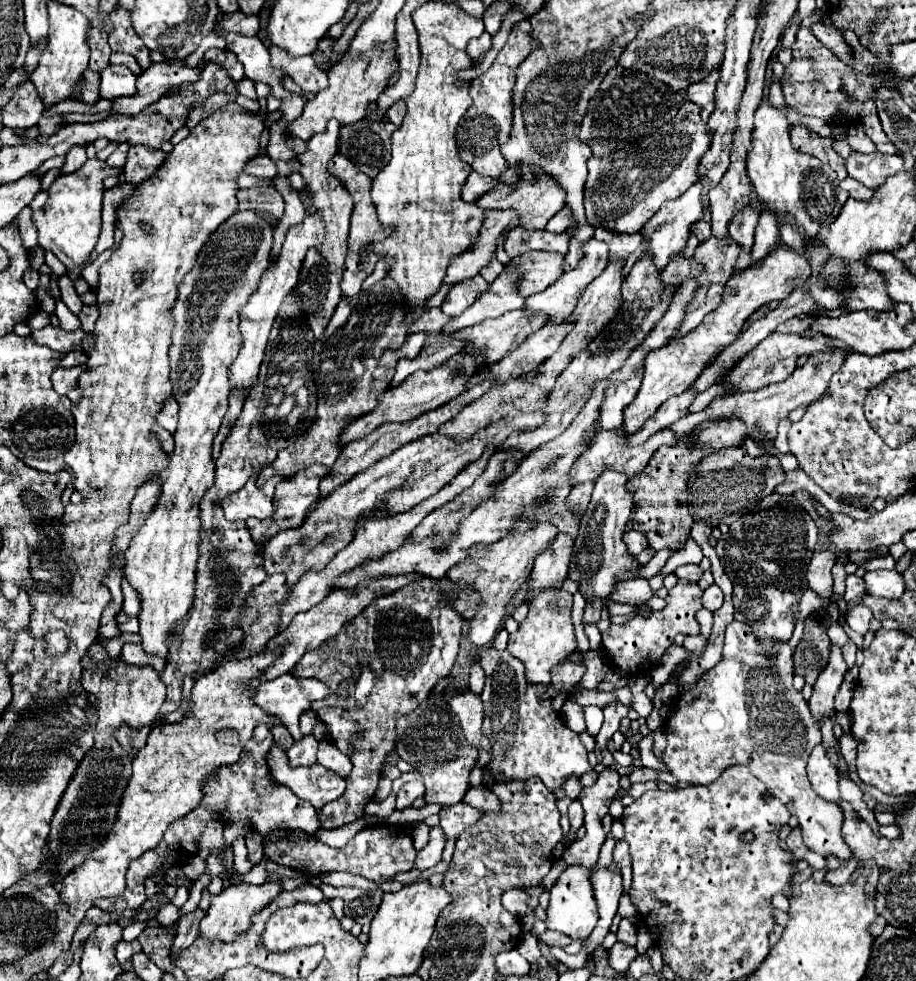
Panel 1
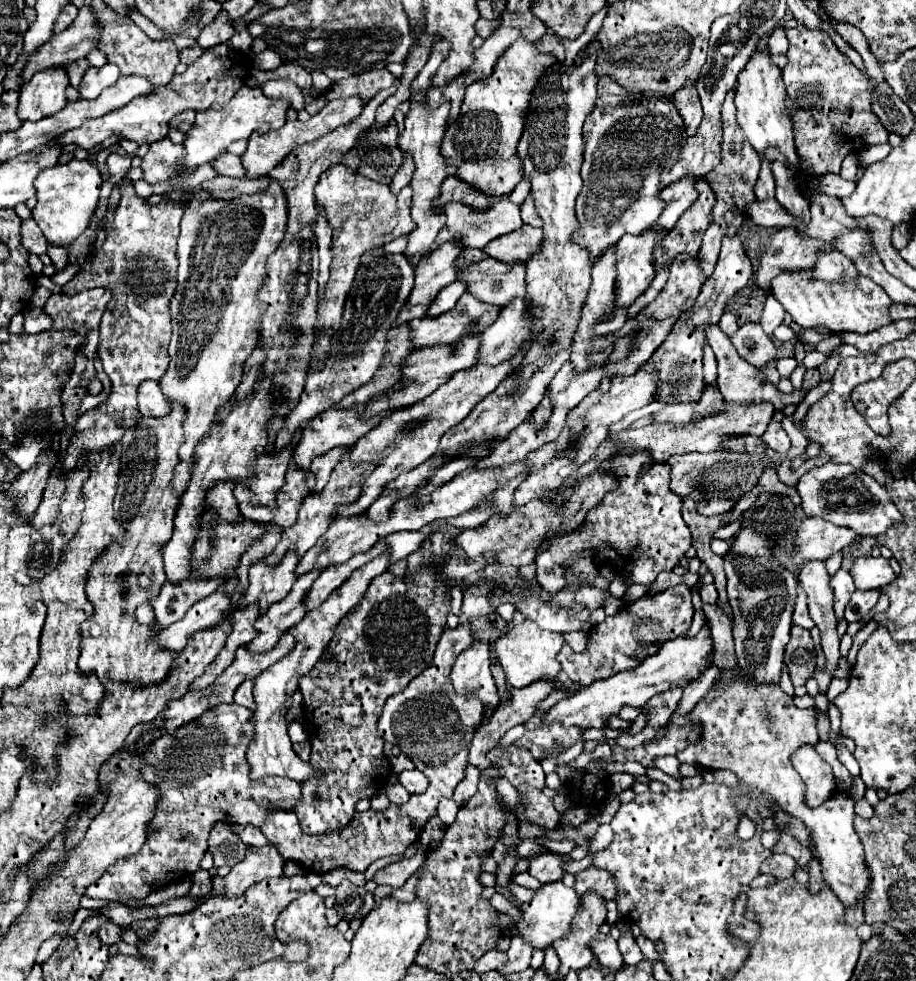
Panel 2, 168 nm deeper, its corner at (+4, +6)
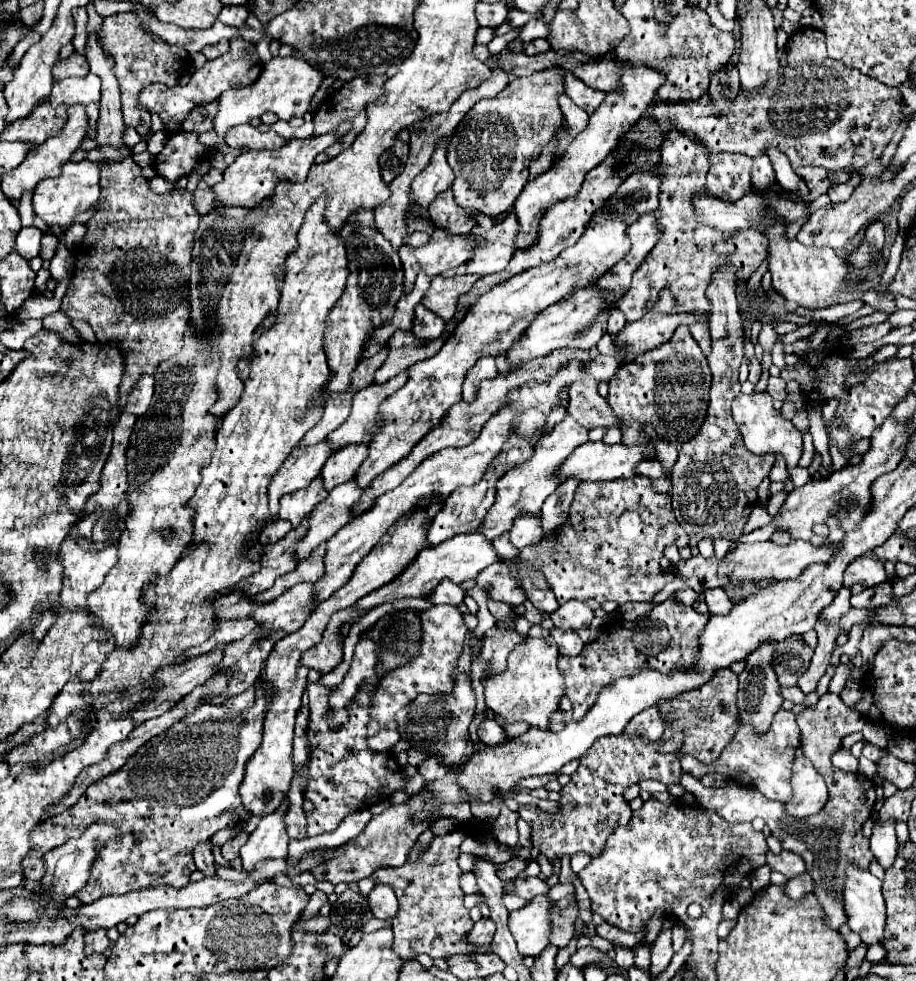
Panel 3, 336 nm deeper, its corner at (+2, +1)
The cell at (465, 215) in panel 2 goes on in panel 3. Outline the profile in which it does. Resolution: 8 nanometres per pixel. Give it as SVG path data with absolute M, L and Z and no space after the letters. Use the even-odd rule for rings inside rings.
M440 228L434 230L430 236L428 246L422 248L412 248L412 246L402 246L398 250L402 266L404 266L404 292L410 292L416 276L420 270L424 270L430 278L442 274L444 270L456 268L464 262L470 260L470 248L482 242L482 238L474 240L470 236L456 236L456 238L446 238Z

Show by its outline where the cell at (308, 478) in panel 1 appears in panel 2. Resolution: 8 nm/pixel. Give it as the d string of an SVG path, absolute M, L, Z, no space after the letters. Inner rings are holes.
M338 447L338 449L332 449L332 451L320 455L320 457L316 457L316 459L312 461L310 473L314 473L314 477L316 477L316 491L318 491L318 489L324 489L330 473L332 473L332 469L334 469L334 465L338 463L338 457L342 457L342 449L340 449L340 447Z

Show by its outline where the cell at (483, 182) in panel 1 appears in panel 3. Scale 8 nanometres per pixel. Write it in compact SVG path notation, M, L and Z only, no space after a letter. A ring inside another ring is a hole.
M452 190L440 192L428 206L430 218L436 222L438 228L444 228L448 236L458 236L458 234L468 234L476 222L468 218L468 210L456 206Z

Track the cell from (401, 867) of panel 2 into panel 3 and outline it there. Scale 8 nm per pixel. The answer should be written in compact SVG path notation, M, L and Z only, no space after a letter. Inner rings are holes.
M374 886L374 890L368 894L368 904L374 918L380 918L380 920L388 920L396 916L396 910L398 910L396 896L388 886Z

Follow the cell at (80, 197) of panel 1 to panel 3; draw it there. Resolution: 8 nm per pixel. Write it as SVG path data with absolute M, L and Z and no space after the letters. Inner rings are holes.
M68 162L58 178L40 180L34 188L34 212L48 224L60 224L62 230L70 228L78 212L88 210L100 198L100 162Z

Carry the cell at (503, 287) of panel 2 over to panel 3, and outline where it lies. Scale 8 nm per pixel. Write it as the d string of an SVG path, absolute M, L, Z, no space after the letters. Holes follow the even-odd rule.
M464 274L464 276L454 276L454 278L442 278L442 276L436 276L432 282L430 282L430 288L428 288L428 294L424 294L422 298L422 304L438 314L442 320L450 320L452 314L456 312L456 300L466 294L472 284L476 282L478 278L476 276L470 276L470 274Z

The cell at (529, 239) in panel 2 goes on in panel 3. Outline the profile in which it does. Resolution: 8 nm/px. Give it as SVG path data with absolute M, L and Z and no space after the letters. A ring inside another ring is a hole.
M482 242L476 244L472 250L472 260L468 262L466 272L468 274L476 274L476 276L484 276L484 274L492 274L492 272L500 272L506 268L508 260L512 258L514 250L510 248L510 244L500 244L500 242Z

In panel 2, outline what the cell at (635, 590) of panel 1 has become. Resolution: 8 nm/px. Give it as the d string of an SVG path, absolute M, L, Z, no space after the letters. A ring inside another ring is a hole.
M584 587L576 593L576 601L578 603L584 603L588 609L598 609L602 607L604 599L610 595L610 591L606 589L596 589L596 587Z

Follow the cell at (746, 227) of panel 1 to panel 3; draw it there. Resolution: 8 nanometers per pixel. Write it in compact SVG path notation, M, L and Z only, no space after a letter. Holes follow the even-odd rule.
M680 326L666 344L624 364L610 380L610 392L606 398L620 424L622 444L642 444L644 458L654 460L656 448L644 432L646 424L654 426L658 438L668 442L684 444L694 438L706 418L710 380L706 356L686 326Z

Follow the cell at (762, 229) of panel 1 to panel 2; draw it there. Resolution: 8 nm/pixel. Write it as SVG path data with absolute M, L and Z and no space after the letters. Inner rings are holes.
M766 161L762 163L760 177L758 177L758 183L756 183L754 191L756 191L758 201L770 201L770 199L775 198L775 180L770 167L766 165Z

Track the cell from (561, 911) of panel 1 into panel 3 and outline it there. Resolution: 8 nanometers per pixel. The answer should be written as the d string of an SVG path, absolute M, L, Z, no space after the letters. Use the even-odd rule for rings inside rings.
M534 898L530 906L510 912L508 928L516 940L518 952L522 956L534 956L544 950L550 934L550 914L548 898Z

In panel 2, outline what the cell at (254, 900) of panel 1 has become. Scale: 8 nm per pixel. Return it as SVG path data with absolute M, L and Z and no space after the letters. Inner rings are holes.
M266 845L262 849L252 847L246 853L244 861L236 863L226 877L214 877L212 887L222 891L220 897L236 899L242 897L244 891L256 885L258 881L282 877L282 867L284 867L284 859L272 845Z

